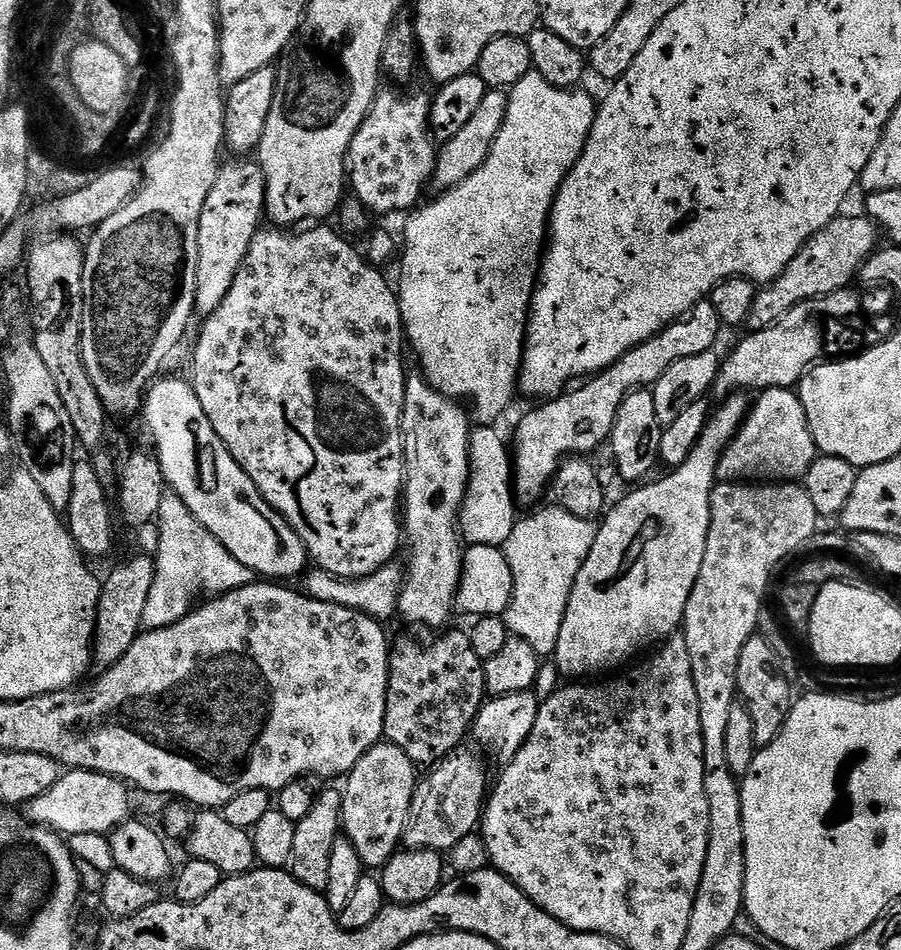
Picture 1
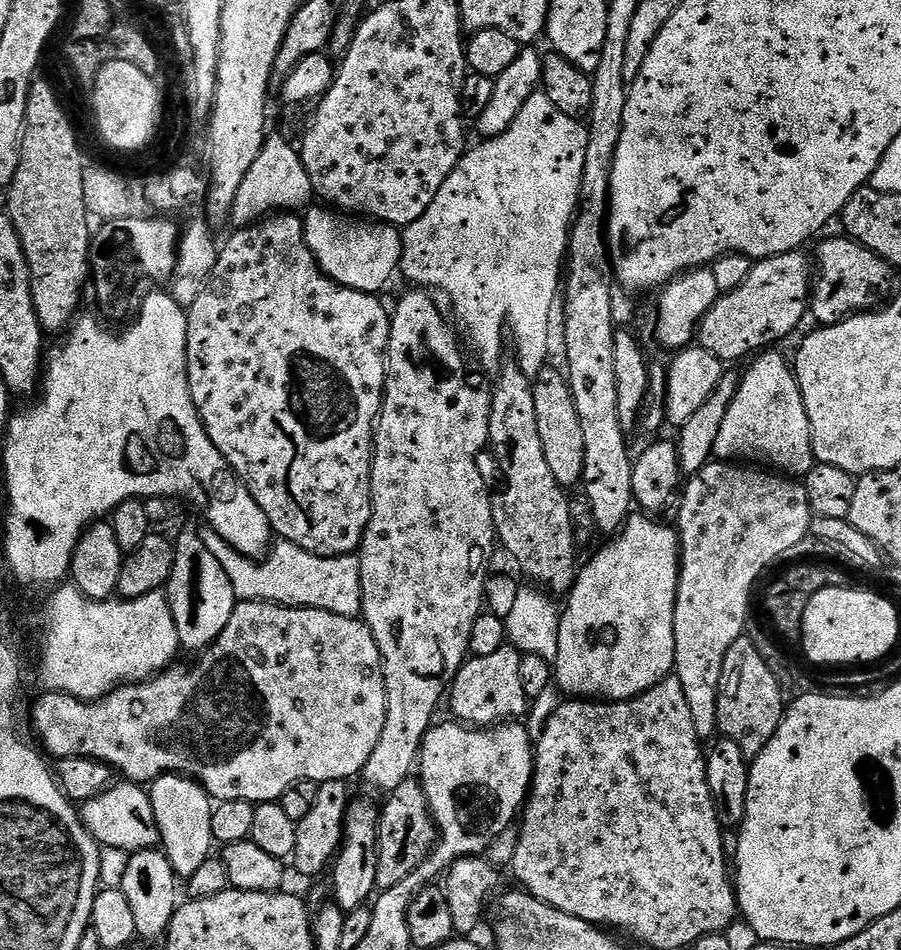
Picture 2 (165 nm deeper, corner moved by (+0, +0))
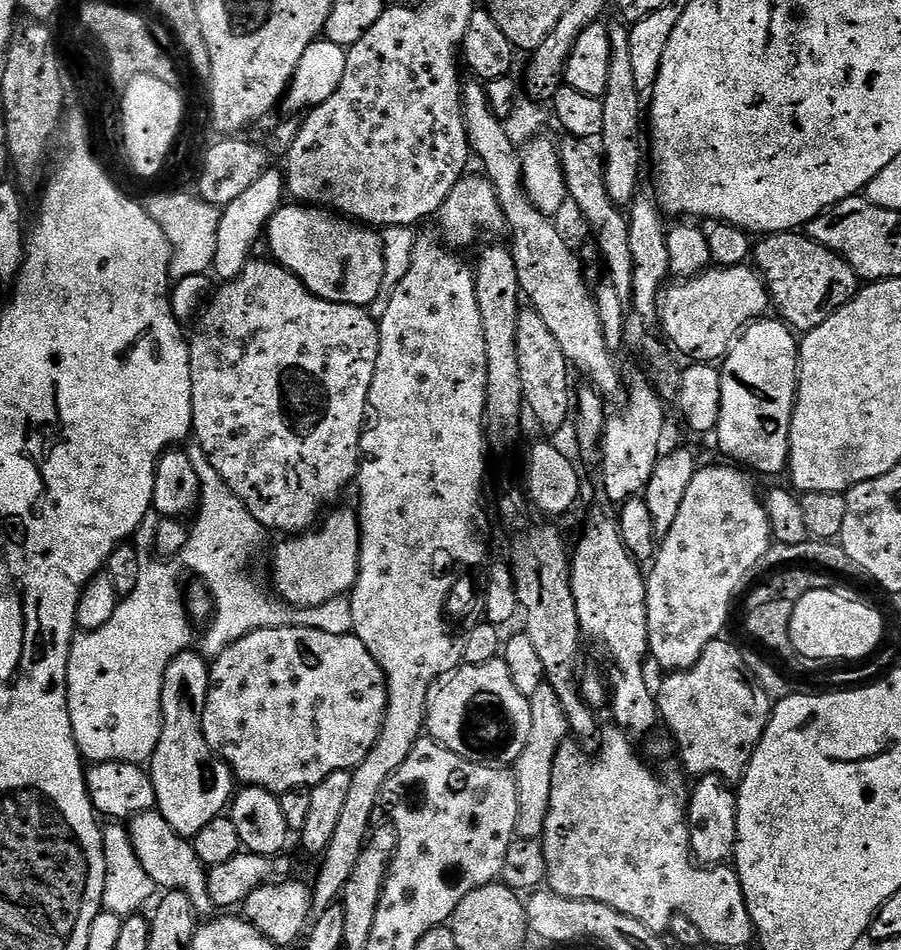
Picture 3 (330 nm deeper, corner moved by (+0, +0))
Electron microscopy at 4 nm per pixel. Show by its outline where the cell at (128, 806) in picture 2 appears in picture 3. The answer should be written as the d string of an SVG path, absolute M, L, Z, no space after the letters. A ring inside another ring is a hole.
M160 811L142 812L132 817L127 830L132 835L132 845L138 854L138 862L142 862L142 870L150 874L157 889L185 892L190 898L192 909L198 914L213 911L214 905L208 893L206 865L197 858L191 843L179 836L170 822L166 822L166 818L162 818Z

